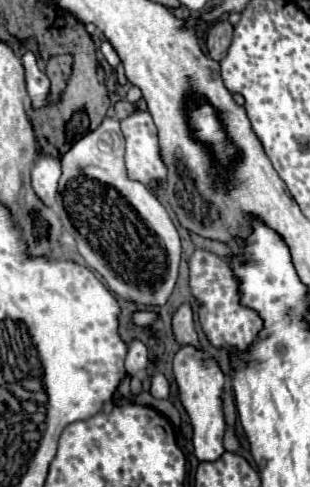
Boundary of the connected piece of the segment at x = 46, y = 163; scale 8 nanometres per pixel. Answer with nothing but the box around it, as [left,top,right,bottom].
[32,153,62,207]

